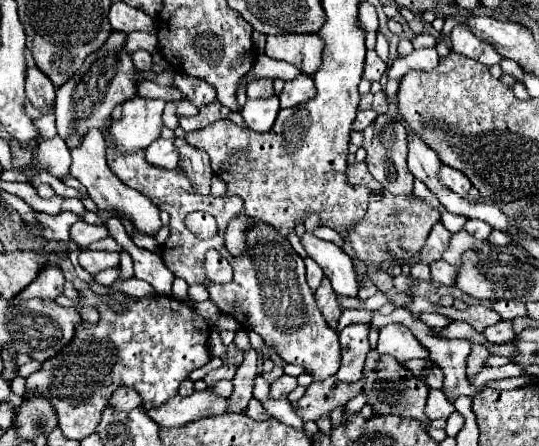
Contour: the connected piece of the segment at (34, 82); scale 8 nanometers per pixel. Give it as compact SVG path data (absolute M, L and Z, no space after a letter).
M37 67L27 69L27 85L25 85L27 99L39 111L49 111L55 101L55 87L45 79L45 73L37 71Z

